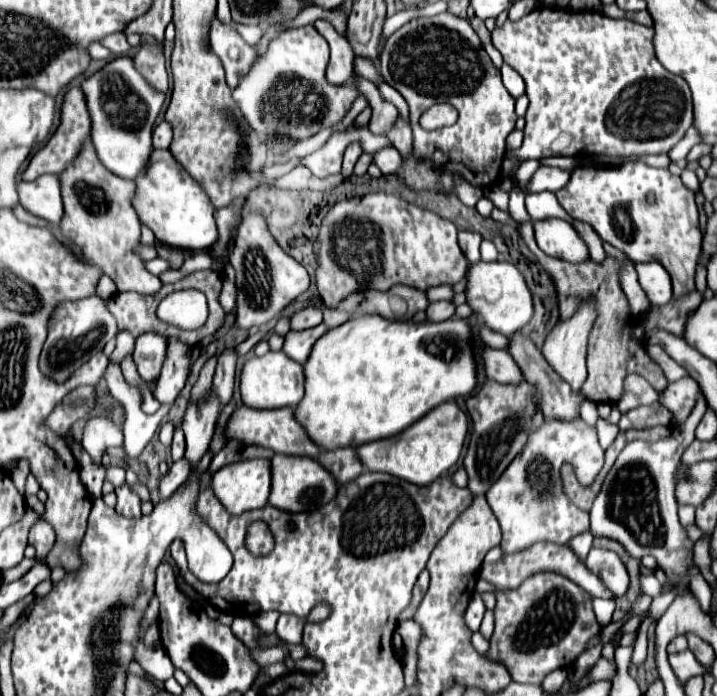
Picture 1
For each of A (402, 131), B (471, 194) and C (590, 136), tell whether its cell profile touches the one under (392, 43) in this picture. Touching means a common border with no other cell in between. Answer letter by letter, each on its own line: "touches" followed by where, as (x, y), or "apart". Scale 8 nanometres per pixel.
A: touches (412, 139)
B: touches (471, 183)
C: touches (501, 163)

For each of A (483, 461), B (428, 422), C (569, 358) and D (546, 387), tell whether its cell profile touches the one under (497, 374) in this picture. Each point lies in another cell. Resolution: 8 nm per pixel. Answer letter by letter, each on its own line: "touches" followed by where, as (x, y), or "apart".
A: touches (505, 383)
B: apart
C: apart
D: touches (516, 363)

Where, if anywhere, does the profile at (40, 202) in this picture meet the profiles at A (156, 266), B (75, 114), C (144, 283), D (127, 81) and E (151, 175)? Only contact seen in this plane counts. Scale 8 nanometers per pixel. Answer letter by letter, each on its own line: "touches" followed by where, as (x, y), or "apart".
A: apart
B: touches (38, 177)
C: touches (61, 198)
D: apart
E: apart

